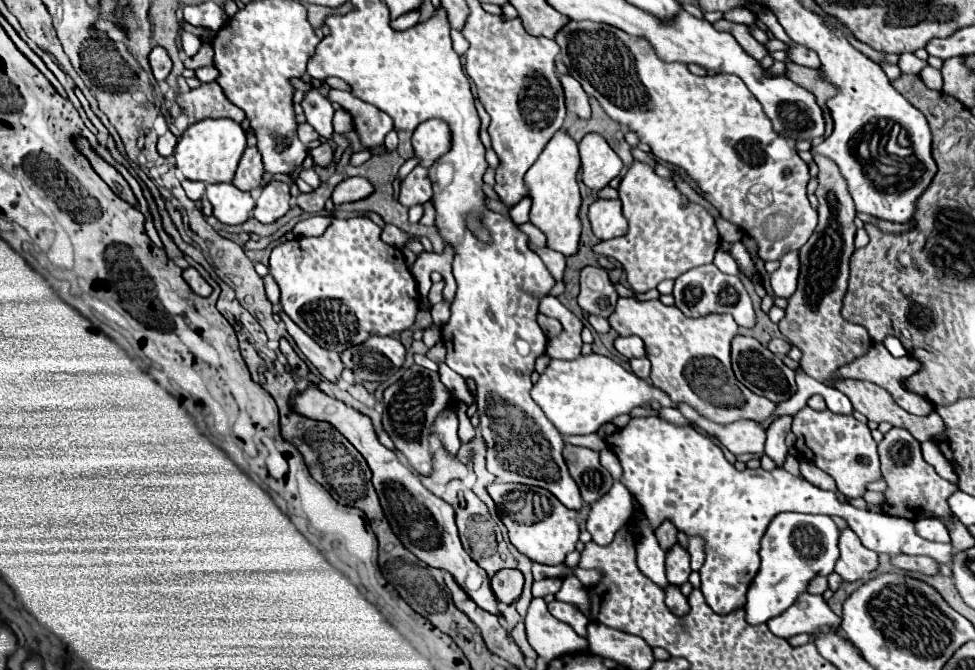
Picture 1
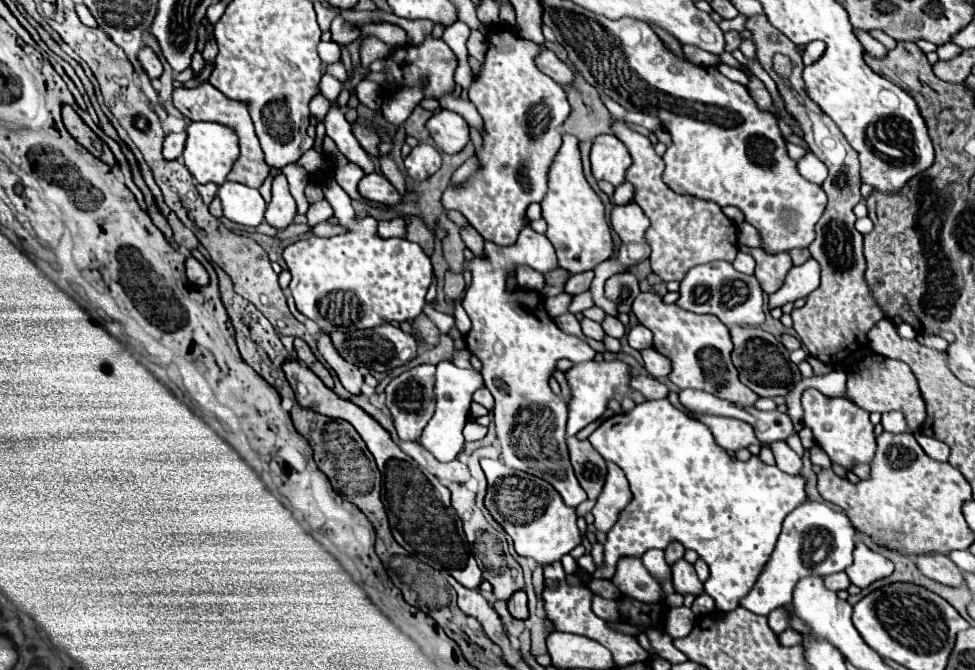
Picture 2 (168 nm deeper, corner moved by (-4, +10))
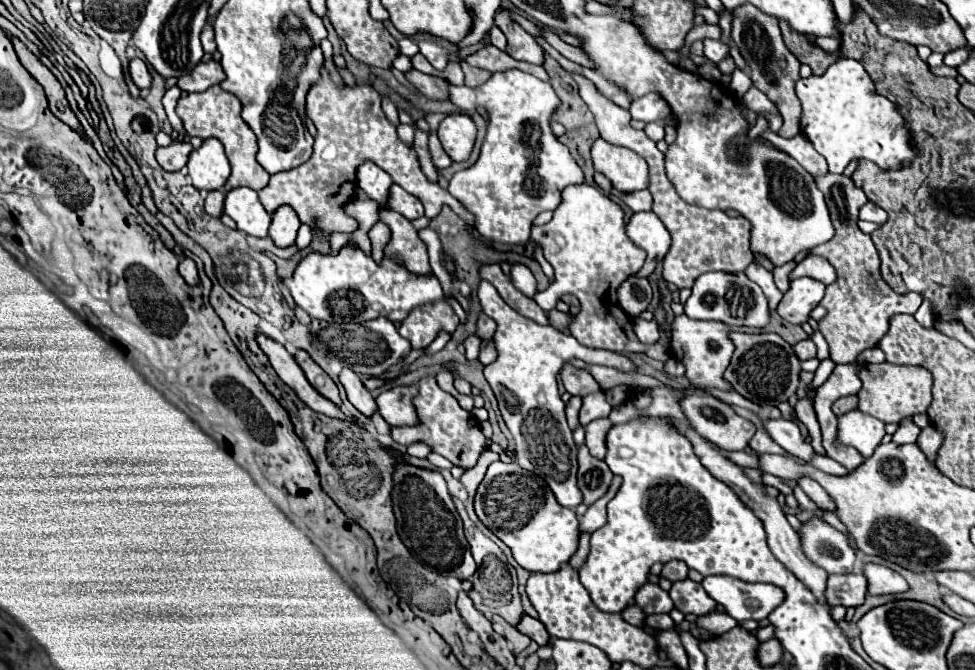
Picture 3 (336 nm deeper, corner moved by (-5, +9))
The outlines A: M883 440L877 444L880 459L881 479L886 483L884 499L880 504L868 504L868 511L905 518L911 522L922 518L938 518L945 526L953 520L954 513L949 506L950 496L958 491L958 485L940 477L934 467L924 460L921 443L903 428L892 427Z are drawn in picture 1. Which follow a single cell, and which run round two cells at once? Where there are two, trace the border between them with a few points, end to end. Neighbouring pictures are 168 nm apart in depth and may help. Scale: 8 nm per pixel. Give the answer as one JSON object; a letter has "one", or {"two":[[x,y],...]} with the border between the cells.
{"A":"one"}

